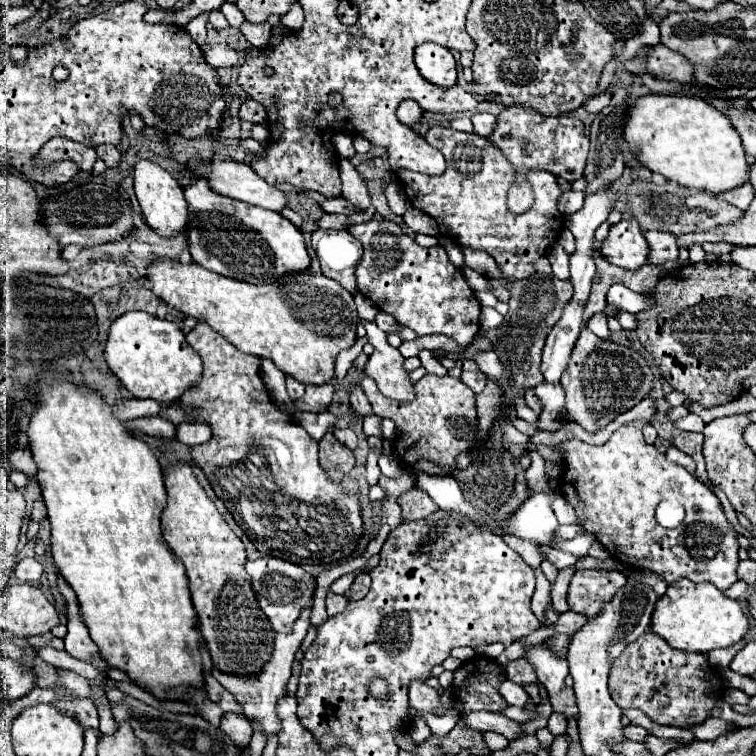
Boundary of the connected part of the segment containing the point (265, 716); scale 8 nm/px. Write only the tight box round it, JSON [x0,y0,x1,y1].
[213,607,311,739]

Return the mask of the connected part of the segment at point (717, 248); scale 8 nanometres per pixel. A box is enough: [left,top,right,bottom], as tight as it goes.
[702,242,735,257]

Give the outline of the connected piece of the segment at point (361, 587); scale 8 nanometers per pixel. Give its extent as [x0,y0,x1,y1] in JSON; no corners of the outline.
[345,573,371,601]

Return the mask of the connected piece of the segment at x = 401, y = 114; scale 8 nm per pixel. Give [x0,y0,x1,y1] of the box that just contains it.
[397,99,423,127]

